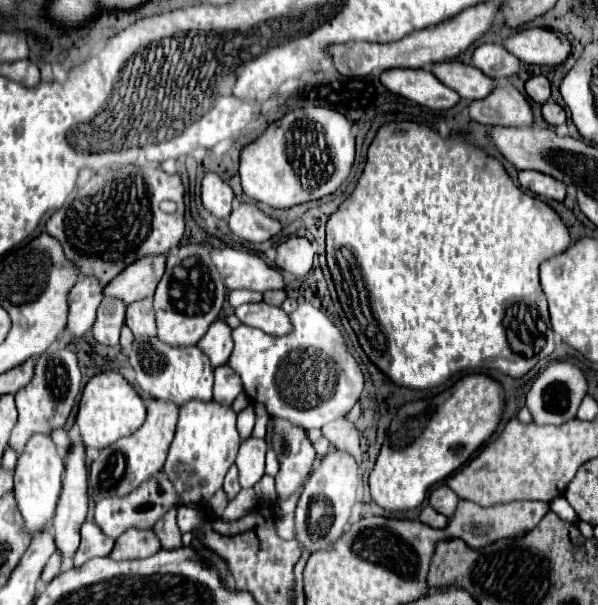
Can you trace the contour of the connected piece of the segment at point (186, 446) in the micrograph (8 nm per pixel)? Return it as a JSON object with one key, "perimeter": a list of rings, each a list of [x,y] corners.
{"perimeter":[[[189,401],[179,409],[179,423],[175,431],[175,439],[171,443],[167,461],[165,461],[165,475],[173,481],[181,505],[201,509],[209,503],[209,499],[223,487],[223,479],[229,467],[235,463],[241,437],[235,427],[237,415],[231,407],[217,405],[215,401],[201,403]]]}

